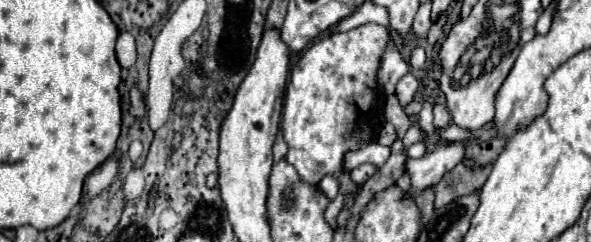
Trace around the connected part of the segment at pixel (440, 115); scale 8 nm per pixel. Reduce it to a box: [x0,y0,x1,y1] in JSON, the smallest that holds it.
[434,102,450,130]

